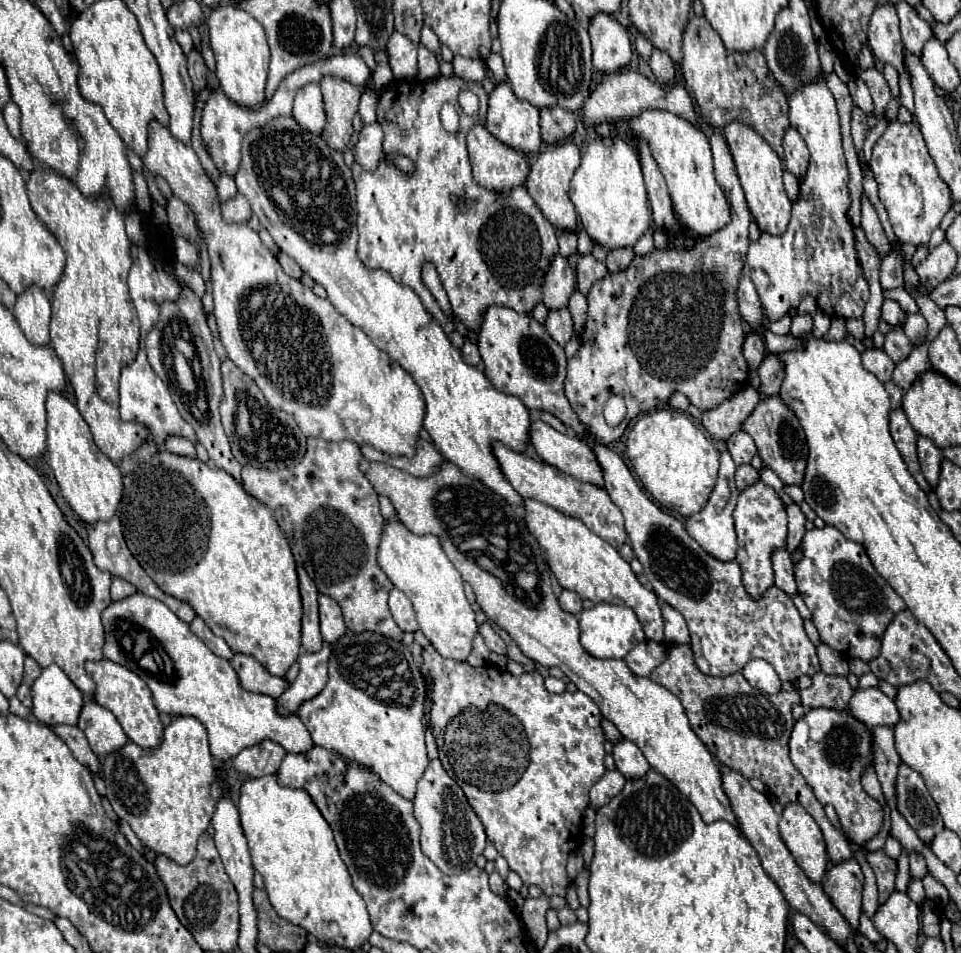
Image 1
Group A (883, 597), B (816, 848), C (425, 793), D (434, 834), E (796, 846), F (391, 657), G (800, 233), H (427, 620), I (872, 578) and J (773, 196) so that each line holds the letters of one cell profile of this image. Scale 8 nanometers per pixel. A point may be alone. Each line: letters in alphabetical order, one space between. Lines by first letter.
A I
B E
C D
F
G
H
J

